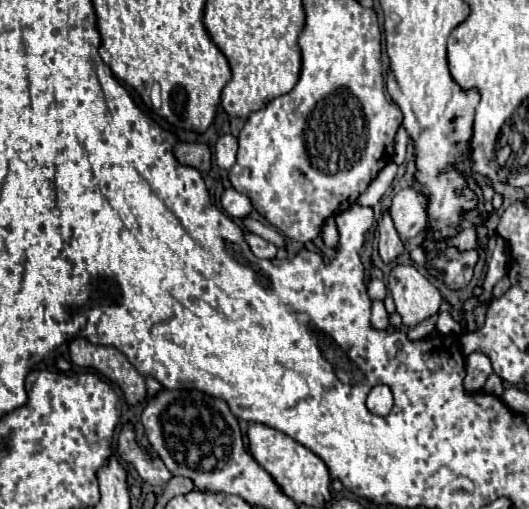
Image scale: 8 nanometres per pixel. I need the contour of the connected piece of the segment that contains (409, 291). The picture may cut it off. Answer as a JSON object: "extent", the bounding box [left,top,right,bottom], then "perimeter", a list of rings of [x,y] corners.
{"extent":[388,265,442,329],"perimeter":[[[396,265],[388,277],[388,289],[402,323],[412,329],[436,315],[442,303],[440,291],[412,265]]]}

